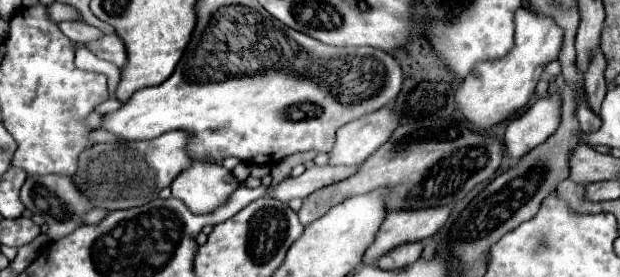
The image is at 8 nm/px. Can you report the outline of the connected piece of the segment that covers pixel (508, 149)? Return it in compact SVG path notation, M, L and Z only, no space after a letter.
M559 95L537 99L525 113L515 117L507 125L505 139L503 139L505 153L513 161L521 159L521 155L537 147L557 129L559 113L561 113Z

